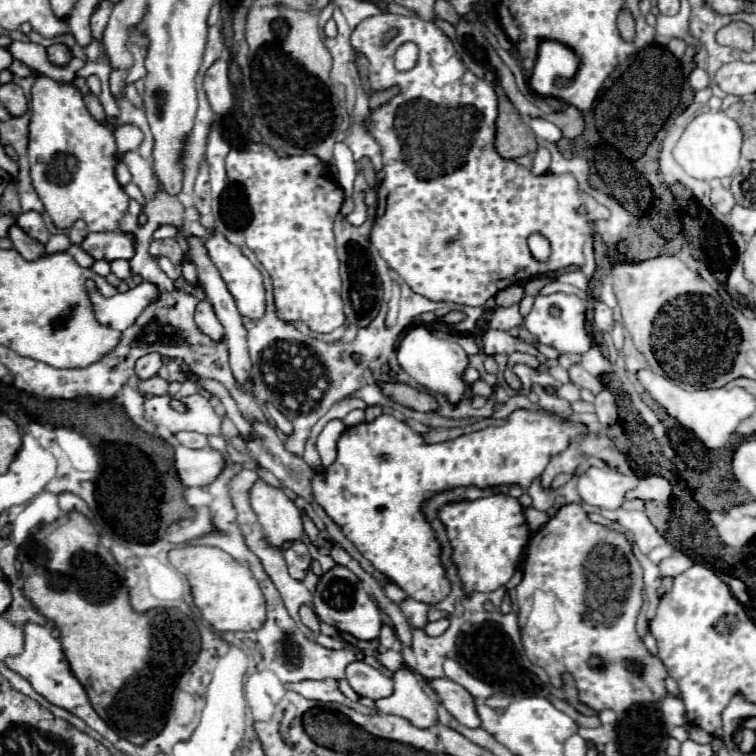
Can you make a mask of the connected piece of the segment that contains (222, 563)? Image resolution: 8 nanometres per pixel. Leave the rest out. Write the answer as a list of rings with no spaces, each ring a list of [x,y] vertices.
[[[187,545],[169,553],[171,565],[189,579],[195,605],[205,621],[217,631],[255,631],[265,623],[263,593],[247,567],[241,567],[231,555],[217,547]]]

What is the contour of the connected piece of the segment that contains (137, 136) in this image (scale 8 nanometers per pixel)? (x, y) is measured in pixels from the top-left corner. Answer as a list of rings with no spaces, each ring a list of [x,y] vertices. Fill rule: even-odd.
[[[121,125],[115,131],[115,139],[117,139],[117,147],[119,147],[119,157],[123,157],[125,153],[135,151],[141,145],[143,133],[133,125]]]

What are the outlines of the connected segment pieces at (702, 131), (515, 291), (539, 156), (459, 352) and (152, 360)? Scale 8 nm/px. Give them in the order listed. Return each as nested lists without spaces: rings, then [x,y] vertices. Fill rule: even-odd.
[[[723,111],[701,113],[689,123],[685,133],[677,141],[673,149],[673,157],[691,177],[723,179],[723,177],[729,177],[737,169],[737,163],[741,157],[741,139],[743,135],[741,135],[739,125],[733,119],[729,119]]]
[[[511,285],[511,287],[503,289],[503,291],[499,291],[499,293],[495,295],[495,301],[497,301],[497,305],[501,305],[501,307],[511,307],[511,305],[519,303],[519,301],[523,299],[523,295],[525,295],[525,291],[523,291],[521,285]]]
[[[539,147],[537,153],[533,155],[533,173],[547,173],[551,163],[551,151],[547,147]]]
[[[413,327],[405,333],[397,347],[397,361],[407,375],[411,375],[417,383],[421,383],[429,391],[443,393],[451,405],[457,405],[469,387],[463,379],[463,373],[469,365],[469,355],[461,345],[451,339],[441,339],[433,335],[427,327]]]
[[[149,353],[149,355],[143,355],[137,365],[135,365],[135,373],[139,375],[139,379],[149,379],[149,377],[155,377],[159,367],[163,365],[163,357],[159,353]]]

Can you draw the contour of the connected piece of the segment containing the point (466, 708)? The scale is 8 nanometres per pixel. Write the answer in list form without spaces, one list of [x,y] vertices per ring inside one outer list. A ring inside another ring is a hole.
[[[439,677],[439,679],[429,679],[429,687],[439,695],[443,707],[465,727],[475,729],[481,727],[481,719],[477,715],[477,705],[473,695],[461,687],[459,683]]]

